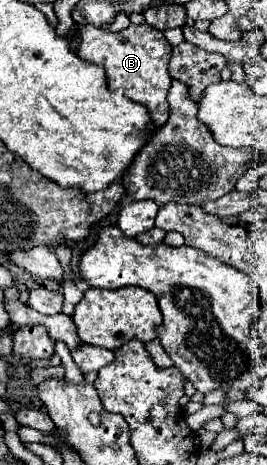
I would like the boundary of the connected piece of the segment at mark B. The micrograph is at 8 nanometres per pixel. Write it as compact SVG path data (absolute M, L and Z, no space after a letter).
M130 24L126 30L120 32L110 32L94 26L74 26L72 32L80 38L76 48L78 56L96 64L104 64L108 86L112 90L122 90L132 102L144 104L150 112L154 126L162 126L168 120L166 94L172 82L168 74L171 46L163 32L148 24Z

